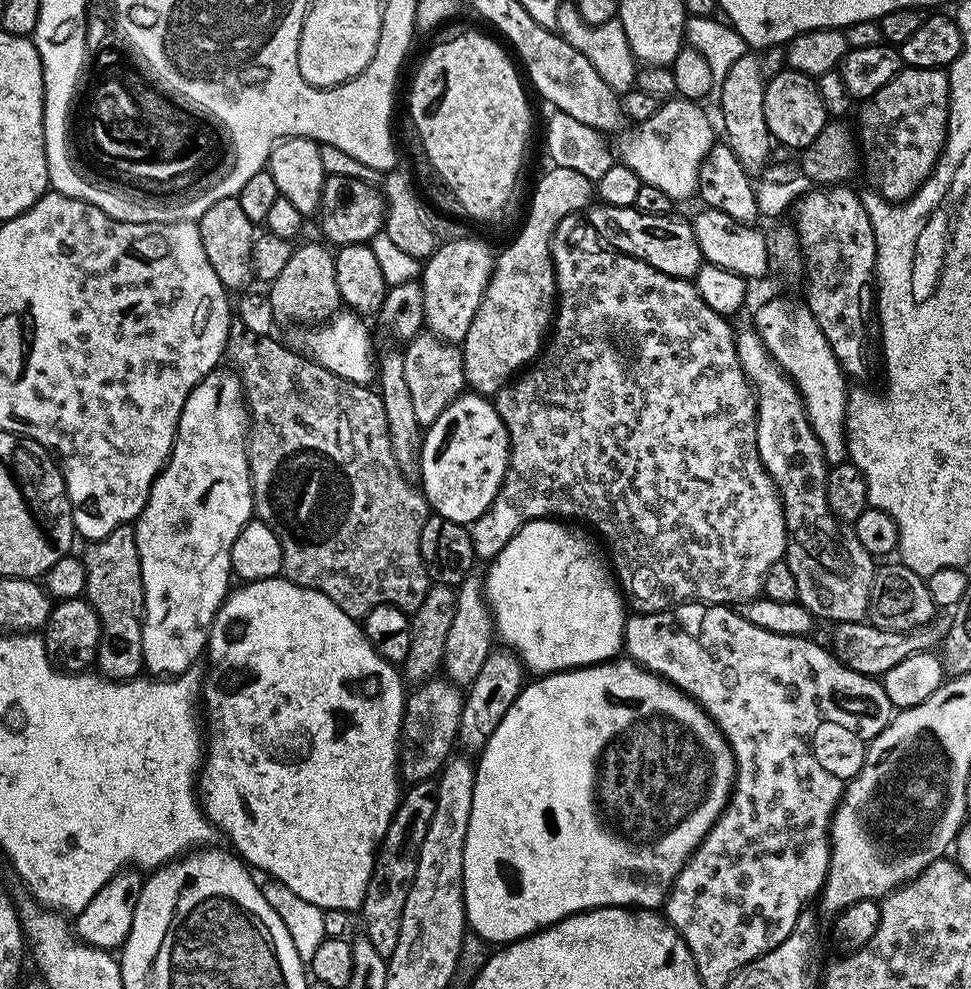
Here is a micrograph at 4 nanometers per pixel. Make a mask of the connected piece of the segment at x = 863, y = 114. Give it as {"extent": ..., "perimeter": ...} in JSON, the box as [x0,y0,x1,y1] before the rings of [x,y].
{"extent":[858,67,948,202],"perimeter":[[[901,67],[898,74],[894,74],[894,78],[890,78],[890,82],[886,82],[886,86],[882,86],[882,90],[863,101],[859,105],[860,108],[860,130],[858,128],[858,147],[859,155],[862,157],[862,172],[868,175],[868,180],[872,183],[871,187],[881,196],[893,202],[903,202],[917,192],[926,182],[926,178],[932,175],[932,171],[936,169],[936,164],[940,160],[940,152],[944,148],[944,141],[948,138],[948,74],[942,68],[909,68]]]}

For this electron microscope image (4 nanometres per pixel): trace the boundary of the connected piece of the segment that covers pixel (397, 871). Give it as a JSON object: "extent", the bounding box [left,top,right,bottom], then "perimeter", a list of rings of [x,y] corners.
{"extent":[358,779,436,958],"perimeter":[[[435,779],[417,780],[409,788],[412,789],[401,795],[400,806],[379,846],[370,882],[366,886],[364,905],[358,909],[359,915],[364,915],[363,939],[368,940],[370,946],[385,958],[394,954],[394,946],[398,946],[402,906],[406,906],[406,894],[410,894],[410,882],[414,882],[414,870],[418,870],[418,850],[422,846],[422,838],[426,838],[426,826],[430,826],[436,805]]]}

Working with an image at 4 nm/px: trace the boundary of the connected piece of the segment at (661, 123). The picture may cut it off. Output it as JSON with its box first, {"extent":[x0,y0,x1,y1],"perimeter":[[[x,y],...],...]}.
{"extent":[616,98,716,202],"perimeter":[[[683,98],[663,101],[653,117],[637,125],[632,130],[634,132],[631,135],[628,134],[621,140],[618,150],[616,148],[619,161],[627,166],[628,169],[634,170],[638,174],[641,183],[652,185],[657,187],[658,190],[665,191],[666,195],[674,202],[686,200],[699,191],[701,163],[716,143],[712,124],[707,114],[700,107],[702,106],[699,103]]]}

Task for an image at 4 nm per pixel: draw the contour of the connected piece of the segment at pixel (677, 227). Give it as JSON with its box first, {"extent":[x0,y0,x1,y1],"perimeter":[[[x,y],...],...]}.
{"extent":[586,206,705,280],"perimeter":[[[592,206],[587,209],[586,217],[592,228],[605,240],[609,249],[626,252],[628,255],[654,266],[662,274],[670,274],[679,280],[692,280],[698,274],[700,265],[705,263],[698,238],[694,236],[691,223],[677,214],[659,216],[642,214],[634,207],[609,208]]]}

